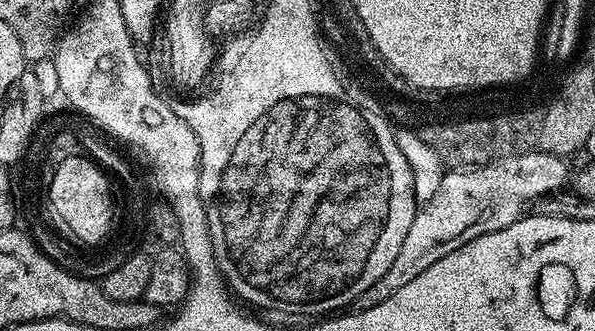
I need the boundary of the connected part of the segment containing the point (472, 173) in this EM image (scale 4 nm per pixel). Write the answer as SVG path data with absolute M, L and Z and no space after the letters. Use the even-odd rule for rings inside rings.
M534 148L528 154L515 155L506 158L504 161L491 162L488 166L470 166L468 168L450 169L439 184L435 196L431 200L420 203L417 208L415 220L411 220L411 229L408 230L407 236L403 240L403 245L399 247L399 256L395 256L395 261L367 292L363 292L357 297L355 303L356 309L366 310L375 304L383 304L387 296L399 292L399 288L405 287L415 276L420 276L422 272L427 272L435 260L443 260L451 252L463 248L471 240L475 240L484 234L490 234L496 230L507 228L515 224L526 213L525 205L536 203L538 198L548 198L551 194L564 191L571 182L571 170L564 157L560 154L547 154L540 148Z

